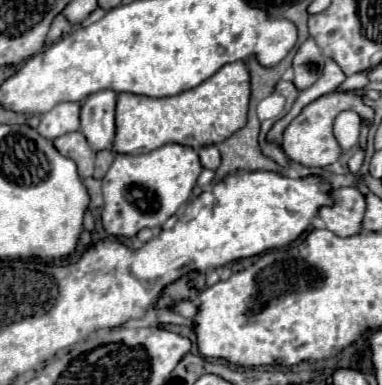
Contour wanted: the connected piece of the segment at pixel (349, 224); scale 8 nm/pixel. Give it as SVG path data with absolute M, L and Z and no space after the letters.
M357 188L331 190L333 206L321 206L319 218L337 236L353 236L361 232L361 218L365 214L365 198Z

